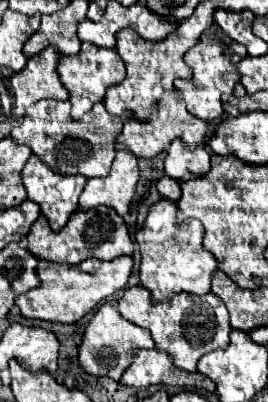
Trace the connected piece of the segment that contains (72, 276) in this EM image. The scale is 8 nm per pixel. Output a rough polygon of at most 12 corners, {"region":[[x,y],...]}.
{"region":[[132,258],[38,262],[40,286],[16,298],[24,318],[74,324],[126,288]]}

